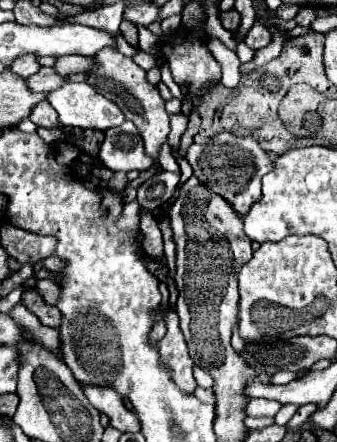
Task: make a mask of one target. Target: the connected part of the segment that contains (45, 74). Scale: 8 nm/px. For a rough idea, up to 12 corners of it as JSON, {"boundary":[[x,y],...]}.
{"boundary":[[40,68],[28,78],[34,92],[52,92],[60,88],[66,76],[54,68]]}

